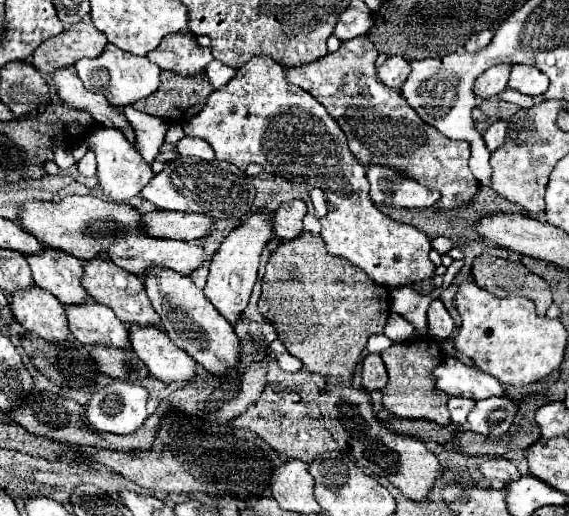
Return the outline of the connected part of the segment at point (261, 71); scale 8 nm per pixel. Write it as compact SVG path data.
M253 56L243 68L237 70L237 76L225 84L221 90L215 90L203 108L201 114L193 116L187 124L183 124L187 136L197 136L207 140L215 156L219 160L227 160L235 164L239 170L245 170L249 164L257 162L265 168L265 172L273 176L281 176L287 180L303 182L309 188L325 190L327 202L335 206L335 212L329 212L321 220L321 236L325 238L329 254L337 254L347 258L353 266L365 270L379 286L389 290L403 286L407 282L431 278L435 272L435 264L429 260L431 242L425 232L391 220L383 212L379 212L369 198L369 182L365 178L365 166L357 162L347 146L347 136L339 128L339 124L327 114L327 110L305 90L291 86L285 78L283 66L267 56Z

